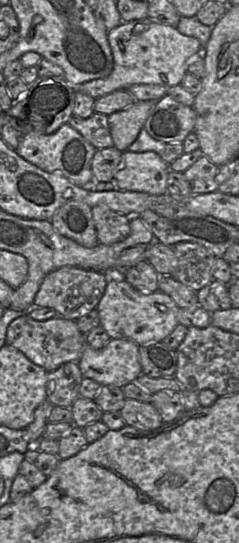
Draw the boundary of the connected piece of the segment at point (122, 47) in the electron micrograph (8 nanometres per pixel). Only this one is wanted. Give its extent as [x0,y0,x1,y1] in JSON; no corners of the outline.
[76,17,203,99]

